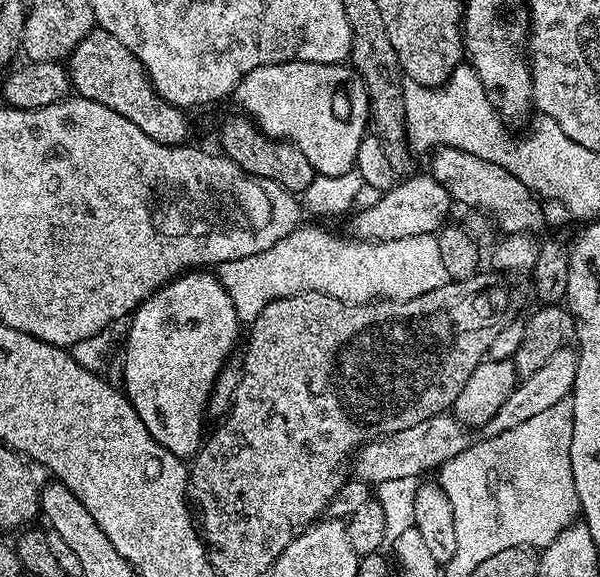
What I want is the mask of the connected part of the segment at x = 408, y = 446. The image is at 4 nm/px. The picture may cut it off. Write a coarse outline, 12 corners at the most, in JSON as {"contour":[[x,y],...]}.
{"contour":[[451,413],[414,424],[355,455],[361,482],[439,471],[470,445]]}

